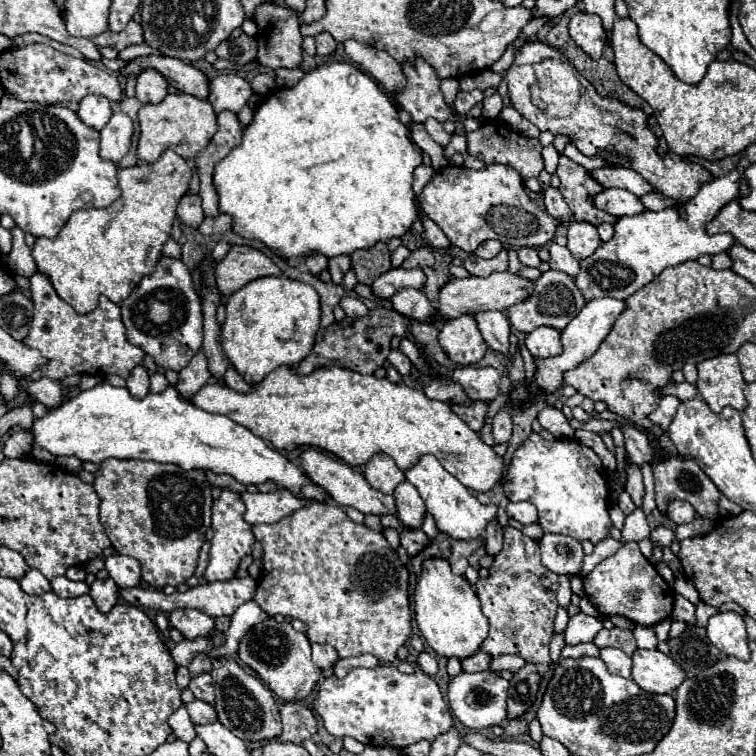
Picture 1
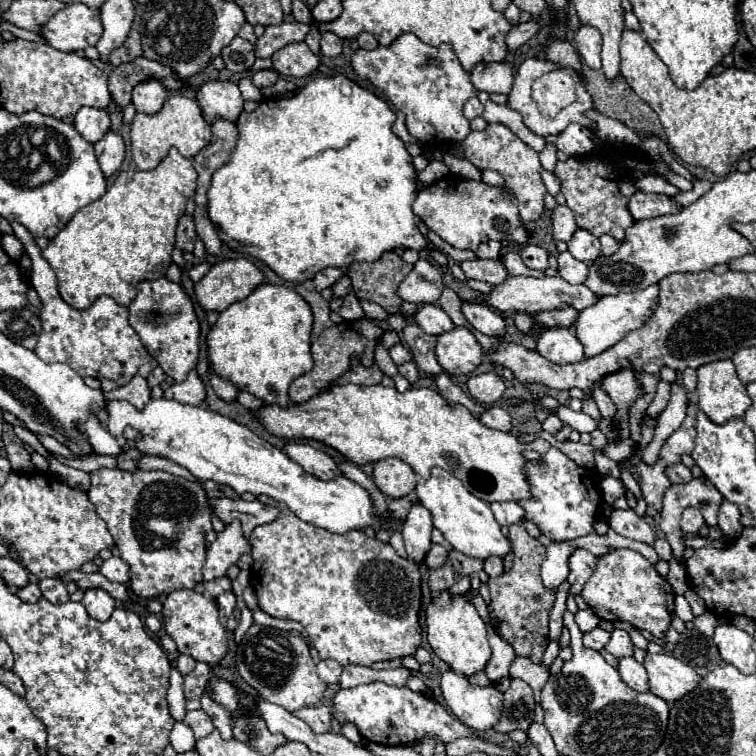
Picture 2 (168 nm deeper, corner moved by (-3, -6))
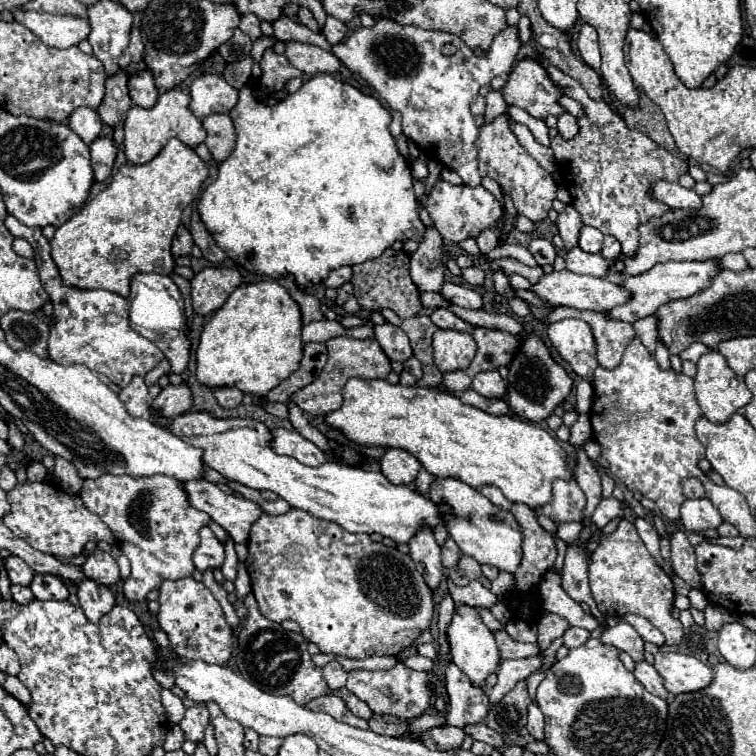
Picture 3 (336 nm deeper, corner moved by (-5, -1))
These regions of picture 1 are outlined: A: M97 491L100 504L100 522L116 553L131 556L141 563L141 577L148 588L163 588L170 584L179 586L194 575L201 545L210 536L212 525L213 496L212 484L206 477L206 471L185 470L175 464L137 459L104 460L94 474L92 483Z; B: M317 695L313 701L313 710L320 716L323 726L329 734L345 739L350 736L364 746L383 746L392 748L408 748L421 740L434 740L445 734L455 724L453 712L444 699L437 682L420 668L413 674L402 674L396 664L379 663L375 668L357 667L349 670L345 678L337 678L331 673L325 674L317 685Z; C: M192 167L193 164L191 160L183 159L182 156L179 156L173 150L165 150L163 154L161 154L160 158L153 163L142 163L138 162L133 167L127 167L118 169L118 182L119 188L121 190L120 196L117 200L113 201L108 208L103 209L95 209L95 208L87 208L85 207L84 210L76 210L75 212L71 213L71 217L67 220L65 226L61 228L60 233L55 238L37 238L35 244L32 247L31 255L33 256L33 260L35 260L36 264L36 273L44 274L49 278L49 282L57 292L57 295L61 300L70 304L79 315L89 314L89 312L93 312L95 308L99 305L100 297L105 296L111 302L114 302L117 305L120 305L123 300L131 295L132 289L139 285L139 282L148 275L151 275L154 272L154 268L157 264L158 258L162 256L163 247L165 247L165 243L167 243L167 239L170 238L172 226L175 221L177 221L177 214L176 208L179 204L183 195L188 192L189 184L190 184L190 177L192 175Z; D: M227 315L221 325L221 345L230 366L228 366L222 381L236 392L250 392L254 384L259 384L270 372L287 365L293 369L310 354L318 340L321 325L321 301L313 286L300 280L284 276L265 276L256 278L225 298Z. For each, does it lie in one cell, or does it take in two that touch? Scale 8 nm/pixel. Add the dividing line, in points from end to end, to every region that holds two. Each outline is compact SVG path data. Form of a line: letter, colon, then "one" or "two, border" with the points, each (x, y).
A: one
B: one
C: one
D: two, border (230, 365), (240, 375), (251, 386)

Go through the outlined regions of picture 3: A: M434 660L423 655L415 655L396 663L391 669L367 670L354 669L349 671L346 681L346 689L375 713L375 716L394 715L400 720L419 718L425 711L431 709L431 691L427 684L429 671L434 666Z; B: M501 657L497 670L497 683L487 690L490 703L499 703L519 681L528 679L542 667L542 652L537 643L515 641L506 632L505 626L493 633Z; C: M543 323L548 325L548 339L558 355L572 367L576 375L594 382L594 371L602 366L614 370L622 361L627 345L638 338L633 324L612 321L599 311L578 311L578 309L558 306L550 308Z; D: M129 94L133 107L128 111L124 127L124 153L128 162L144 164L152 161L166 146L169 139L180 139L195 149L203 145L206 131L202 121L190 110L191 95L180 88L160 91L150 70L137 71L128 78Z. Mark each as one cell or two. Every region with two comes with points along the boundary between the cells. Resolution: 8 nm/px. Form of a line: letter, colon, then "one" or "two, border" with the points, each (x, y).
A: two, border (402, 661), (413, 670), (427, 672)
B: two, border (541, 654), (522, 658), (508, 658), (501, 662)
C: two, border (548, 326), (566, 317), (583, 320), (591, 330), (598, 366)
D: two, border (160, 91), (156, 102), (151, 107), (144, 108), (136, 104), (133, 105)

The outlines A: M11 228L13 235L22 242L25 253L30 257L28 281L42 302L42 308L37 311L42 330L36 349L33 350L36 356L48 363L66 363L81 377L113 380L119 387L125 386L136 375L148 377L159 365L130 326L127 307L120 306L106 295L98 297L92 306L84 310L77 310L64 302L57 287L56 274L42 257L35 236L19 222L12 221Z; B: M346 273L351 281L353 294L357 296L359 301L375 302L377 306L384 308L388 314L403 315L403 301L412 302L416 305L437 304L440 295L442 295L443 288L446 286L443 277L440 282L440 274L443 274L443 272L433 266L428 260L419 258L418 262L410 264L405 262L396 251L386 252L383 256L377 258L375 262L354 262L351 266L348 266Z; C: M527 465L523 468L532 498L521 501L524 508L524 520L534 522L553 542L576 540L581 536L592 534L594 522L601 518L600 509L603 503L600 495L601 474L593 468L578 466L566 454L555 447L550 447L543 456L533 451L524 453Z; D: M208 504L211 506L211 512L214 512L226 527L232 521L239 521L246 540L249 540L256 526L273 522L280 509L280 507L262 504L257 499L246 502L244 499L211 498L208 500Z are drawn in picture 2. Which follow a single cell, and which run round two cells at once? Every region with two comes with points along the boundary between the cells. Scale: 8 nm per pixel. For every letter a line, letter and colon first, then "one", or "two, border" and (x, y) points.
A: one
B: two, border (413, 264), (397, 286), (396, 292), (402, 301)
C: one
D: one

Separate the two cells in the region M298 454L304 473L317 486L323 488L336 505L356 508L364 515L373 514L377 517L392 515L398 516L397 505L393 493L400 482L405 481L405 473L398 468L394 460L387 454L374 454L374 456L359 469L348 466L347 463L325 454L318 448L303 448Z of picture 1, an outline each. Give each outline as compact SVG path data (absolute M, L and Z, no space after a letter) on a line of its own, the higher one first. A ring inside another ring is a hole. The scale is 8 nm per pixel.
M303 448L299 453L302 452L303 454L298 454L298 458L300 459L304 473L317 486L323 488L326 494L337 503L336 505L356 508L357 511L364 515L373 514L377 517L385 515L398 516L395 497L371 488L367 480L365 480L361 469L348 466L347 463L329 456L329 454L325 454L324 450L318 448Z
M374 454L361 471L369 486L383 494L392 495L398 484L406 480L404 471L387 454Z

